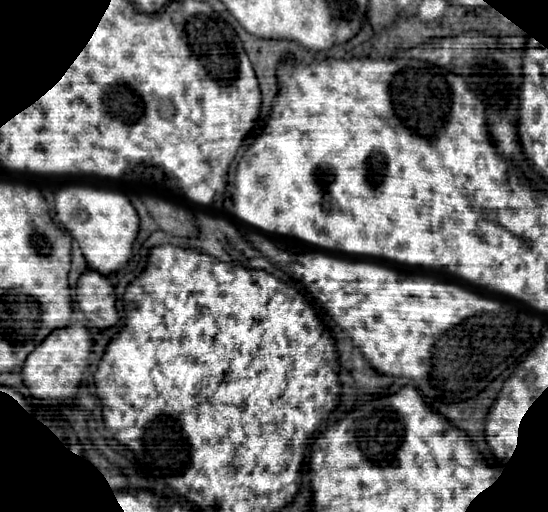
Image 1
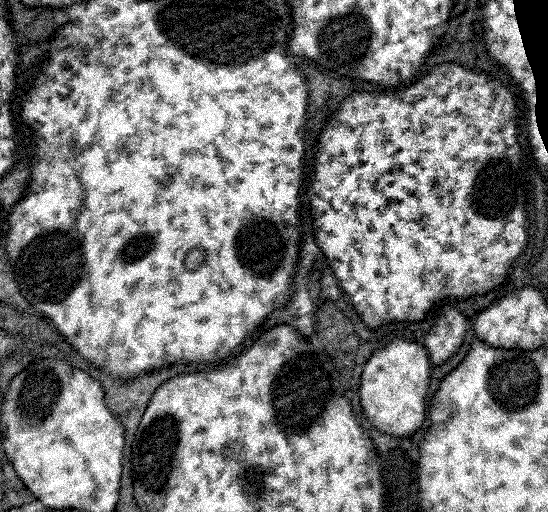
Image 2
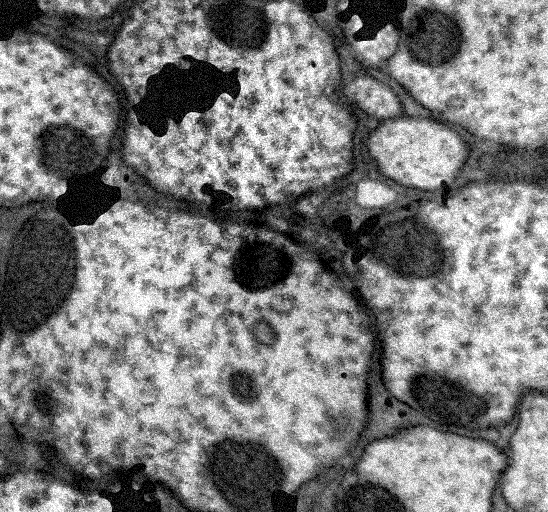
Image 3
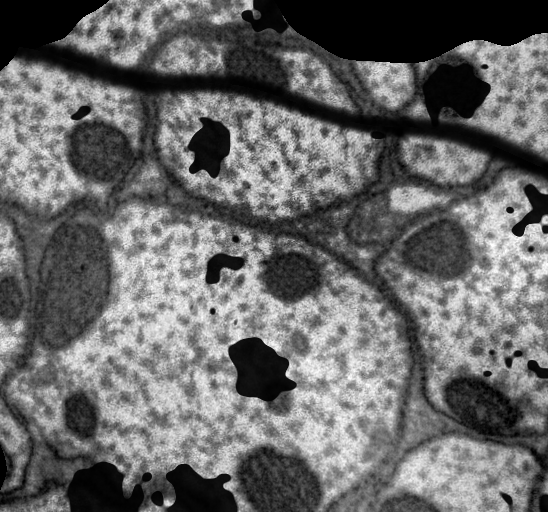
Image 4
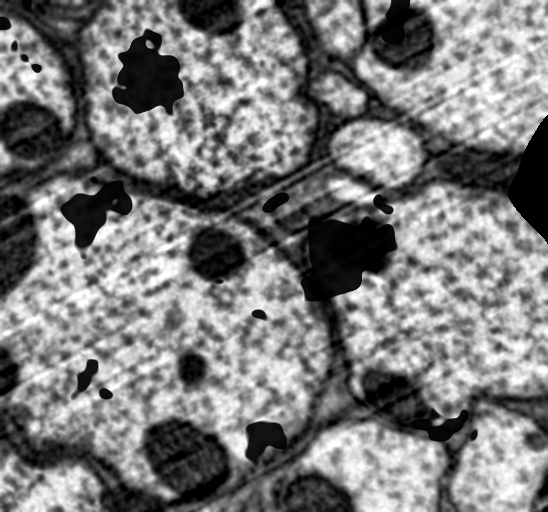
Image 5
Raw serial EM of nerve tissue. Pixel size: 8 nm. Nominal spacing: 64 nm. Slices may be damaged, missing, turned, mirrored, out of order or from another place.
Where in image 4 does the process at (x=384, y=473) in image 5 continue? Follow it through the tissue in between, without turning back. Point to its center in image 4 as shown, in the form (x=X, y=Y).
(x=452, y=502)

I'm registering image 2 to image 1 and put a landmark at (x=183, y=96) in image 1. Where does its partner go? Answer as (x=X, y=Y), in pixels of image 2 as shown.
(x=207, y=446)

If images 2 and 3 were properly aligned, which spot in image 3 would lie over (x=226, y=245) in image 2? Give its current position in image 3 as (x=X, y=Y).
(x=256, y=302)

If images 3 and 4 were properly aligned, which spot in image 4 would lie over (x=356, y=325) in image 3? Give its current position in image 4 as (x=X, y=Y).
(x=393, y=334)

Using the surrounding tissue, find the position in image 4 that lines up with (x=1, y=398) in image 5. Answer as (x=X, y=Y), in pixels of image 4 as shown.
(x=85, y=438)

